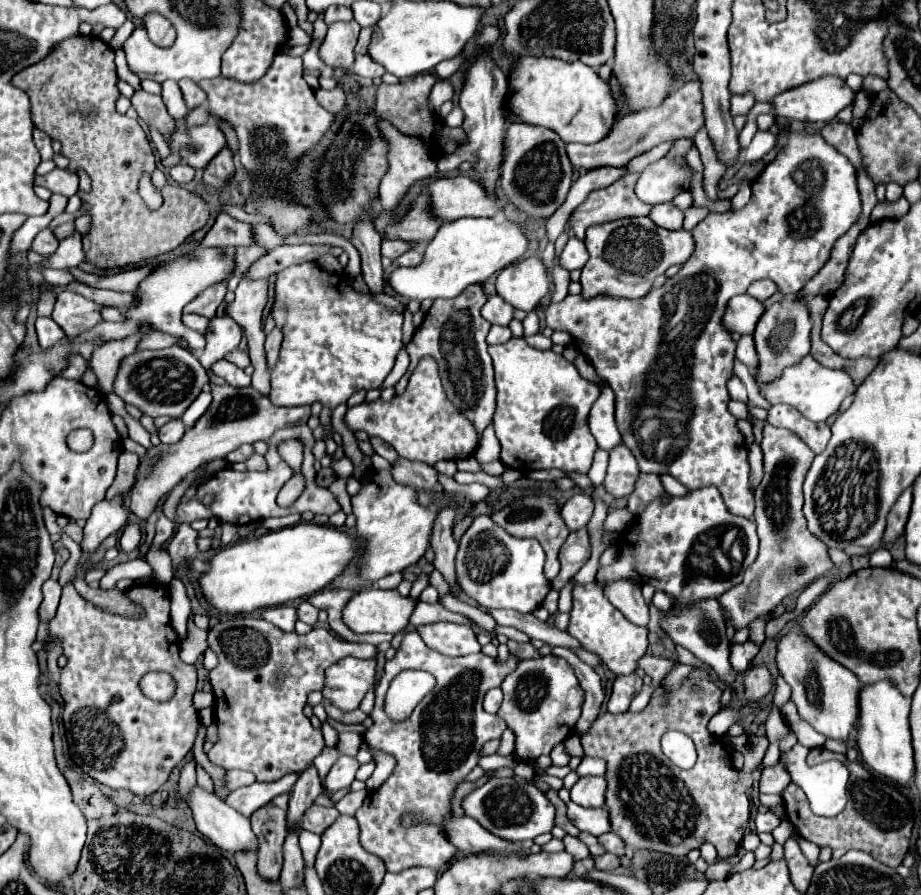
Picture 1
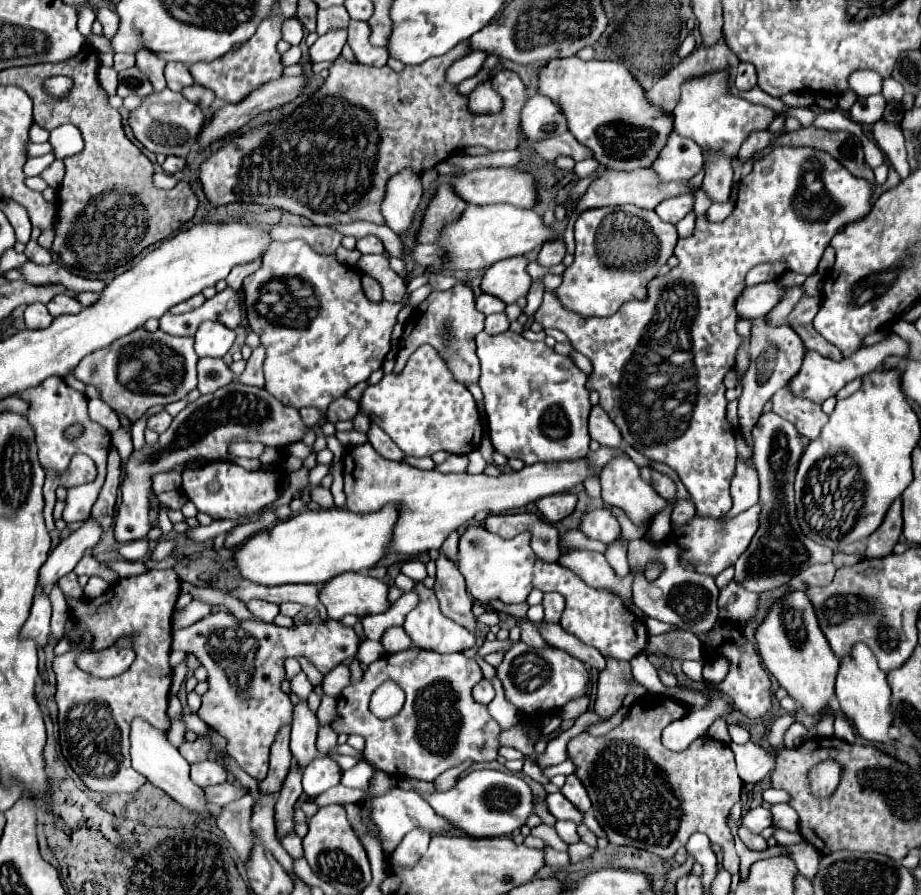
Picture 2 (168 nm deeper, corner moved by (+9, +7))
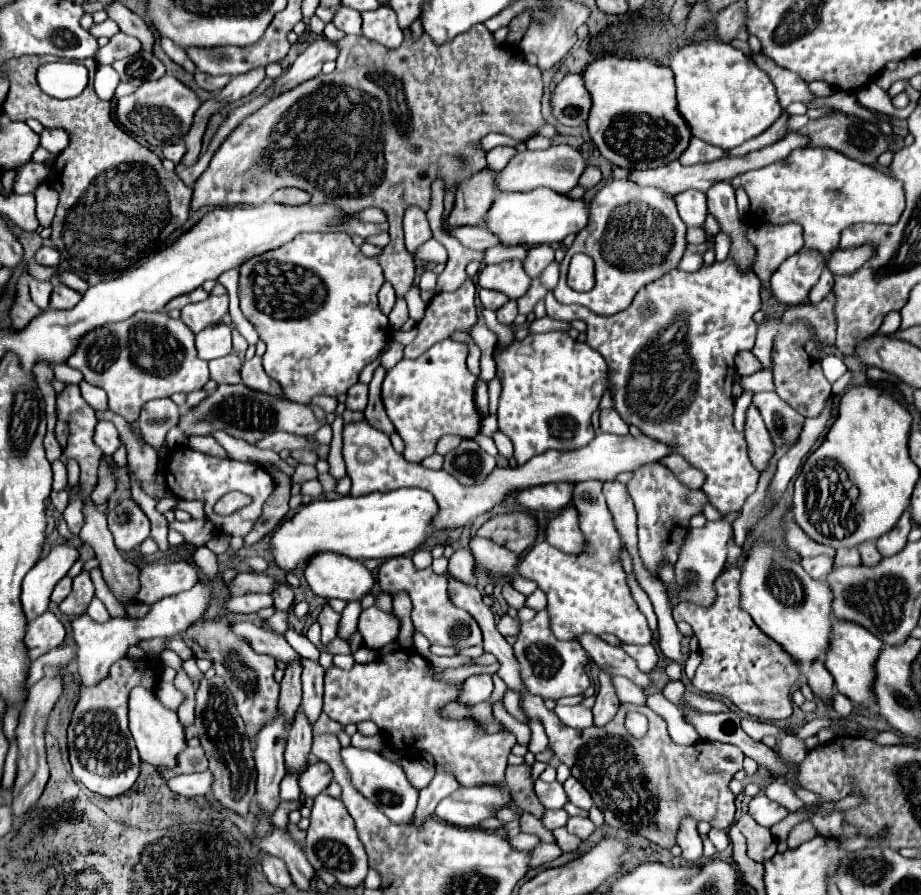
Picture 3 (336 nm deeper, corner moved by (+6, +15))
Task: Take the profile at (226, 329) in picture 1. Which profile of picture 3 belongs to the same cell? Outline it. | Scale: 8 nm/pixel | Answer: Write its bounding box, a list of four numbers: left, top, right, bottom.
[196,325,232,361]

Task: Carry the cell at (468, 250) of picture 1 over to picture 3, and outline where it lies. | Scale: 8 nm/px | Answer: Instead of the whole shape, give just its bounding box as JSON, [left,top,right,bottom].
[486,189,590,245]

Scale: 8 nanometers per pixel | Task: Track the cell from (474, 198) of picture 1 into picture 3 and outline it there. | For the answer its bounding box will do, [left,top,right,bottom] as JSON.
[498,145,586,193]

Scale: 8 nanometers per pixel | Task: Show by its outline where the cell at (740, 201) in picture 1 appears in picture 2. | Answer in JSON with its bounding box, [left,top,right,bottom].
[707,201,733,221]

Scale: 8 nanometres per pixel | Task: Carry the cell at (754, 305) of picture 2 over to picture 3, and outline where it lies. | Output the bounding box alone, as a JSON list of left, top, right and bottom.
[772,249,826,305]

